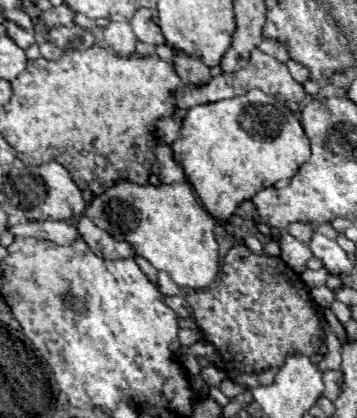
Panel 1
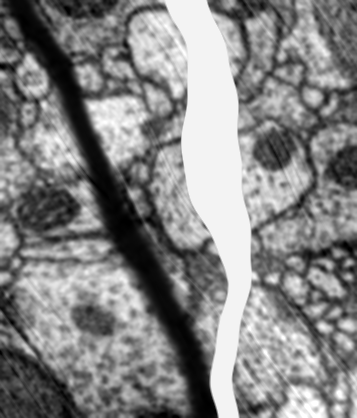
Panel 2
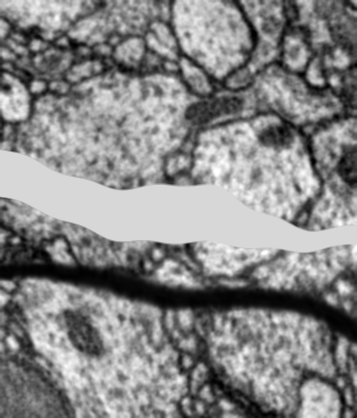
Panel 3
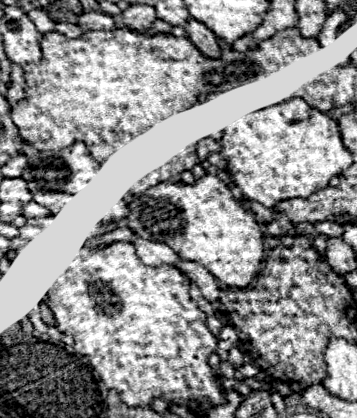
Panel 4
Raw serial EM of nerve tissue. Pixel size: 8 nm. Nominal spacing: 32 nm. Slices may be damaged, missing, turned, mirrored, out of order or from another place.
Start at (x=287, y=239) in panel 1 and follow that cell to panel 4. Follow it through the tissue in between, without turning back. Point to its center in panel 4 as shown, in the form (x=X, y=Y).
(x=338, y=253)

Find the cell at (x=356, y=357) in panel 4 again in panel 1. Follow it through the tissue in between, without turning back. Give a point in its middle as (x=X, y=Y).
(x=299, y=384)

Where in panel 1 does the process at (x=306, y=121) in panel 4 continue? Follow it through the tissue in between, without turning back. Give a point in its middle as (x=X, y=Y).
(x=231, y=149)

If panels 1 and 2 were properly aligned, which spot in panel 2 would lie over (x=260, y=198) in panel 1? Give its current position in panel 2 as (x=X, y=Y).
(x=264, y=230)

